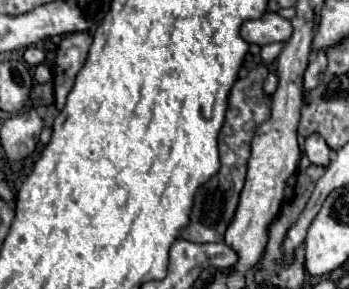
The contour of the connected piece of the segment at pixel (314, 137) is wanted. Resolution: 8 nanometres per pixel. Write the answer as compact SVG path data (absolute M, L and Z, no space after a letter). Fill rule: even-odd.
M310 134L304 142L304 152L312 164L326 166L330 162L330 148L320 134Z

